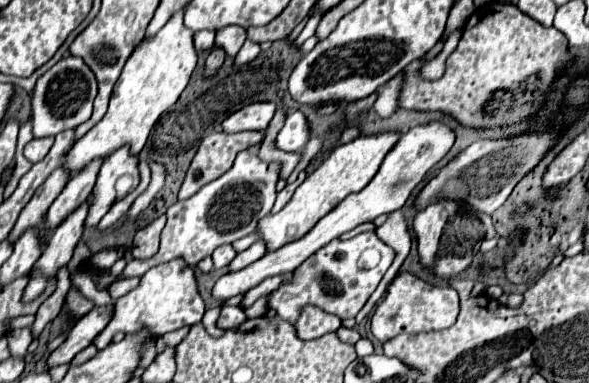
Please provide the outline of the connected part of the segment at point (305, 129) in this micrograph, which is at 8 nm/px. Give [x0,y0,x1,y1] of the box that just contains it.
[277,111,311,151]

